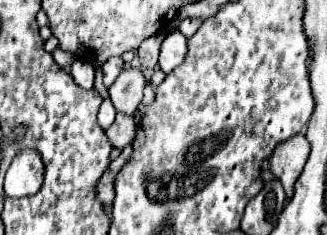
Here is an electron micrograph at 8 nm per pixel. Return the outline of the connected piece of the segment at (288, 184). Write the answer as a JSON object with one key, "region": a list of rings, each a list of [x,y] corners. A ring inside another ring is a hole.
{"region":[[[303,133],[279,143],[279,147],[275,147],[269,163],[271,163],[271,173],[277,175],[277,179],[281,181],[287,199],[291,199],[293,195],[293,187],[295,181],[299,179],[303,165],[307,161],[309,155],[309,141],[305,139]]]}

